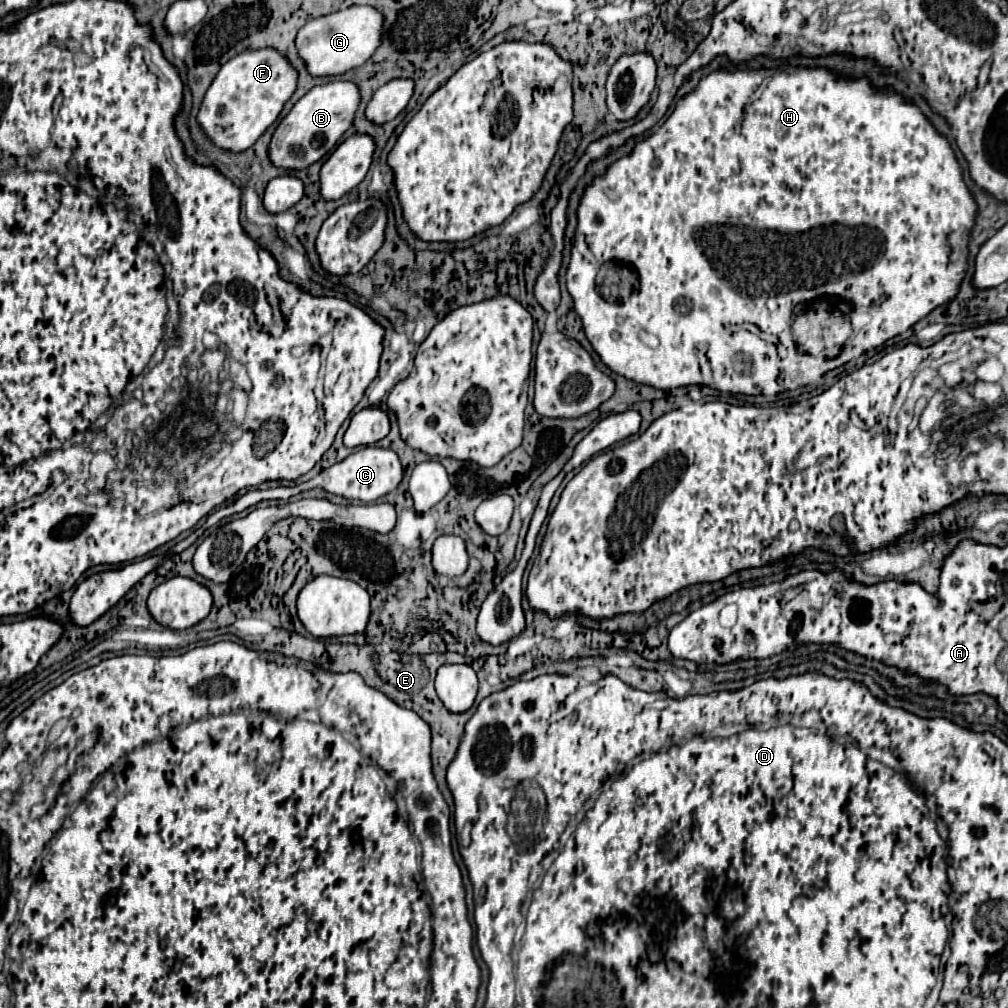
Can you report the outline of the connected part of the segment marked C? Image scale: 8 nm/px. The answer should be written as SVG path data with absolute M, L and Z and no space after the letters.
M366 446L354 454L350 454L346 460L322 470L316 478L304 482L304 484L298 484L298 486L292 486L292 488L270 488L270 490L250 490L246 492L244 496L240 496L234 504L230 506L224 506L220 510L212 512L206 519L203 526L197 528L192 532L190 536L186 539L181 540L176 545L174 545L169 552L172 554L180 554L188 546L191 546L199 537L201 537L204 532L210 527L218 523L218 520L226 518L226 516L232 516L232 514L240 514L244 512L246 508L252 508L256 506L258 502L262 500L288 500L300 492L306 492L306 490L312 490L312 488L324 488L326 492L332 492L336 496L342 496L346 500L360 500L360 502L376 502L378 498L386 496L388 492L392 492L402 480L402 464L396 456L396 452L392 450L386 450L386 448L378 448L378 446Z

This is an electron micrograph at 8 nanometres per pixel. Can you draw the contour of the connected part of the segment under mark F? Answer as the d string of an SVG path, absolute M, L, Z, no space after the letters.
M272 48L242 52L228 60L212 80L204 94L196 122L218 148L244 152L266 132L270 124L276 122L286 100L296 90L296 76L298 74L288 60Z

